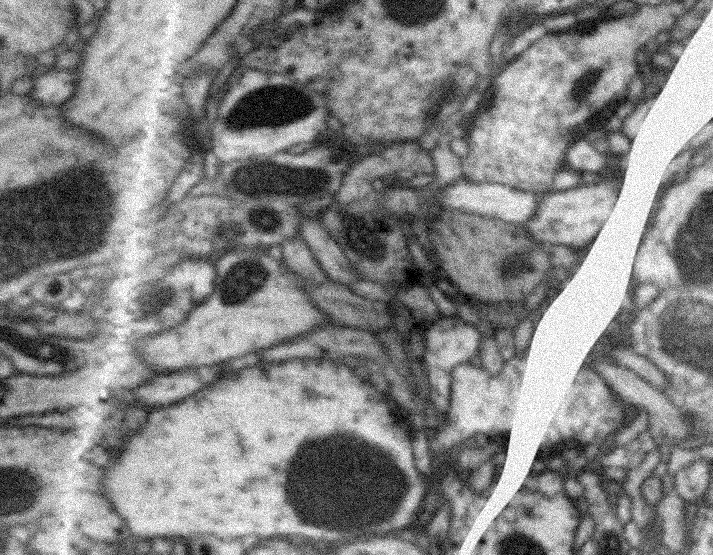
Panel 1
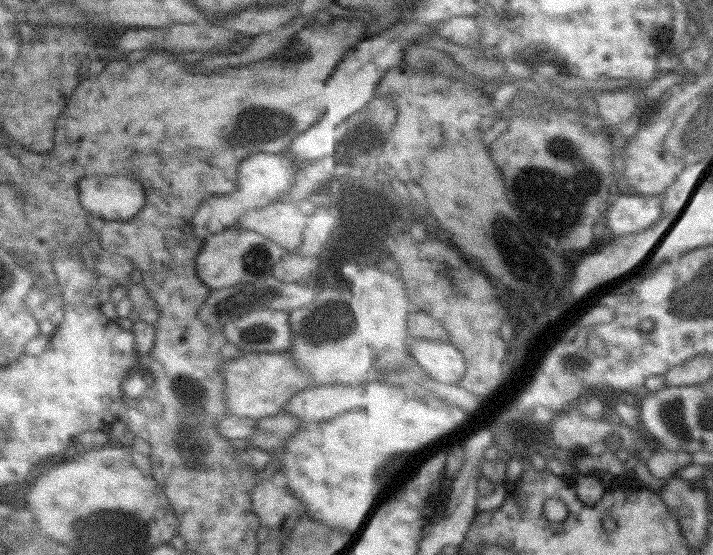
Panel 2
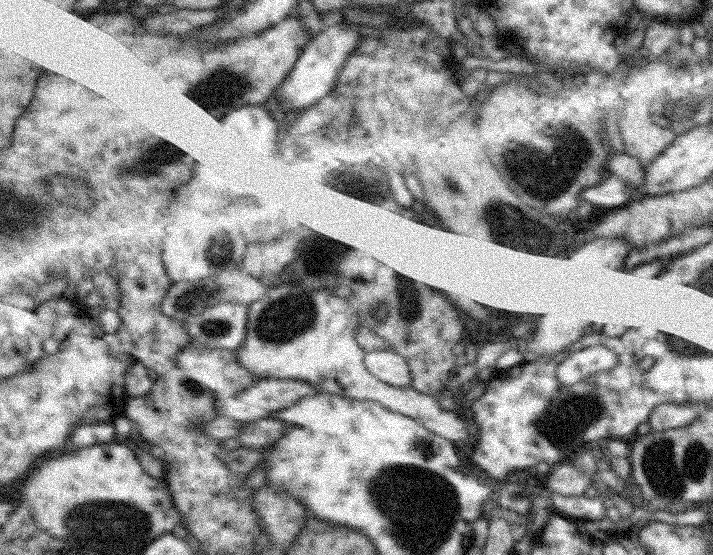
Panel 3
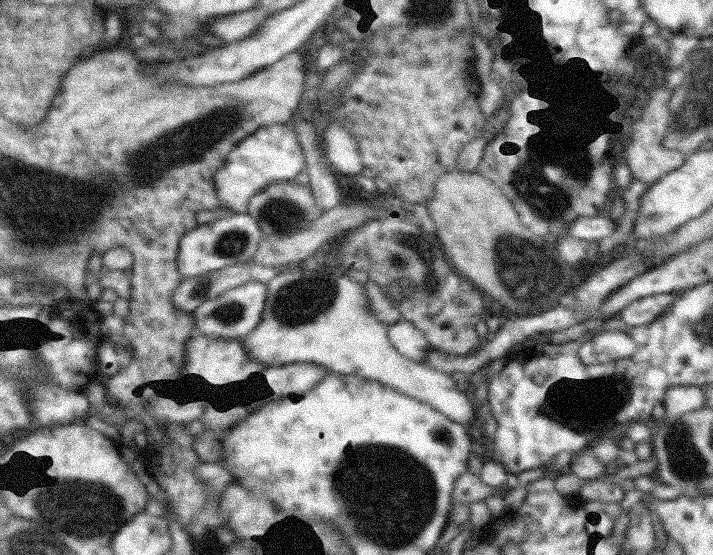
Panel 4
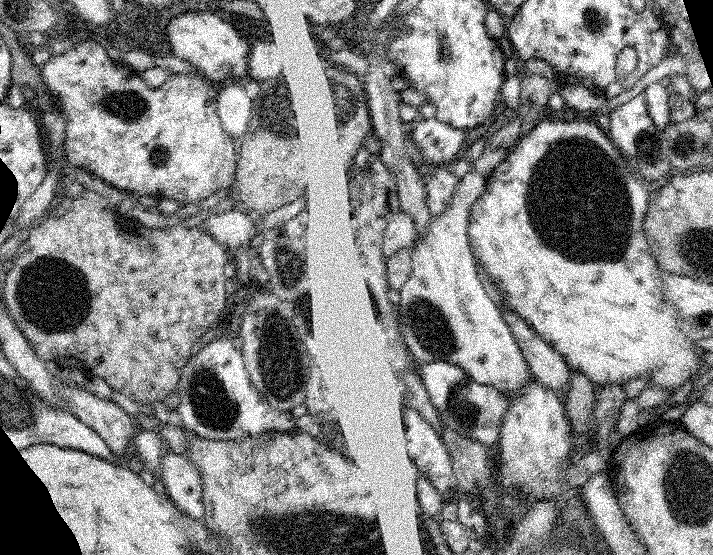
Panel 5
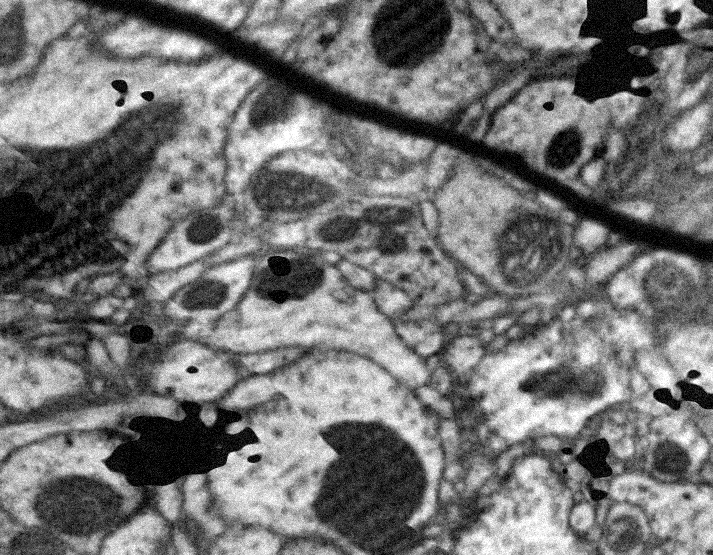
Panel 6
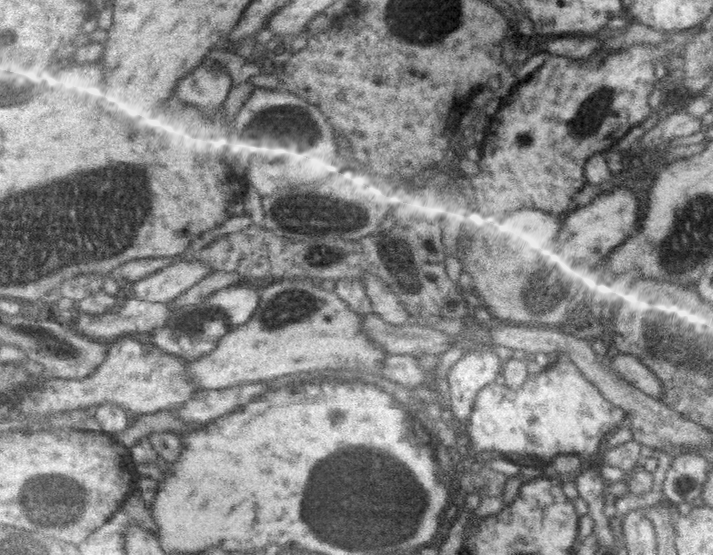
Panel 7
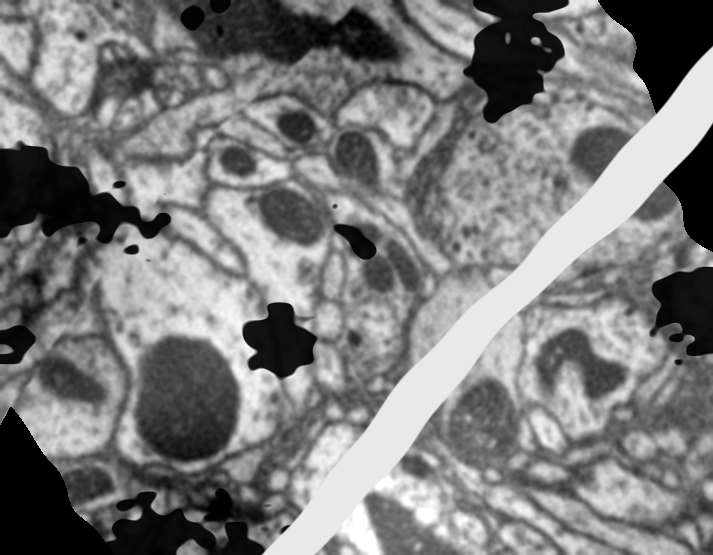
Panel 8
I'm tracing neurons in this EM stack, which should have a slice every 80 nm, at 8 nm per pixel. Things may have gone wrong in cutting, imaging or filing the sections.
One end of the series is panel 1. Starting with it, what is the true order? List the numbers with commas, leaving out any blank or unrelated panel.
1, 7, 5, 6, 8, 4, 3, 2

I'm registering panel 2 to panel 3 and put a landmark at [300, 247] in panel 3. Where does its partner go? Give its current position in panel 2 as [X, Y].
[332, 255]

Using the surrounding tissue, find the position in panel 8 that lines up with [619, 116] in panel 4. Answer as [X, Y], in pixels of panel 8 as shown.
[652, 392]

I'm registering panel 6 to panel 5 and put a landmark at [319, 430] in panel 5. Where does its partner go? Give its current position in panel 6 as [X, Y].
[213, 212]

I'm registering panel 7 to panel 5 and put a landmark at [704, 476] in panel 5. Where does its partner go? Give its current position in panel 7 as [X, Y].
[72, 518]

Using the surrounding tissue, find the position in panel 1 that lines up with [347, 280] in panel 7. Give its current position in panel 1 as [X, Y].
[299, 245]

